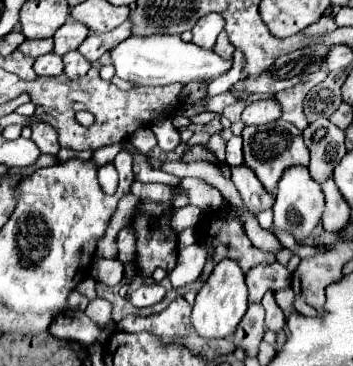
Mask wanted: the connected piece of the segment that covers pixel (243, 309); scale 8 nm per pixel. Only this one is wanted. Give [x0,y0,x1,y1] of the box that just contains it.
[191,259,247,339]

